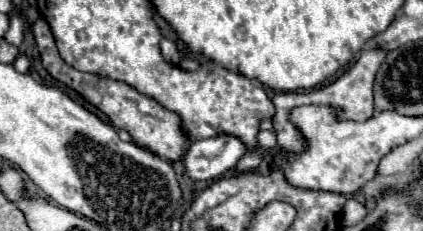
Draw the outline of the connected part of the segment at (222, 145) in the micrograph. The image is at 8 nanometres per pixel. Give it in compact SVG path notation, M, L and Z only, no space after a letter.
M220 134L218 138L194 140L182 162L192 180L214 180L234 170L246 152L248 148L238 136Z

